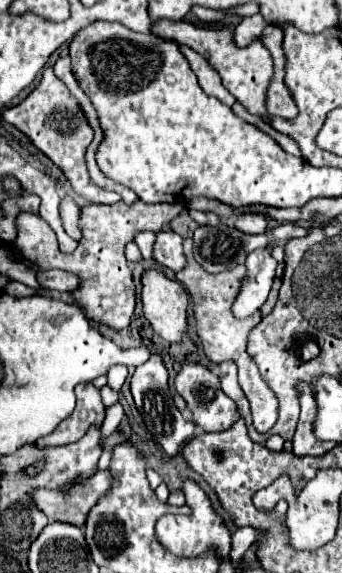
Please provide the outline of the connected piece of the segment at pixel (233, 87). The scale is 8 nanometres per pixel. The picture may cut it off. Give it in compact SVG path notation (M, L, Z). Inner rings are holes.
M156 20L152 24L150 32L160 36L160 38L172 40L176 44L186 44L194 52L202 54L208 60L208 64L220 74L224 88L234 98L238 98L238 102L242 102L250 114L268 118L268 112L266 112L266 90L268 90L270 78L272 78L270 76L272 66L270 66L270 52L260 42L260 38L256 38L248 46L240 48L234 42L232 28L226 28L226 26L224 28L200 28L200 26L194 26L194 24L186 22L186 20L180 20L180 22L174 22L174 20Z

